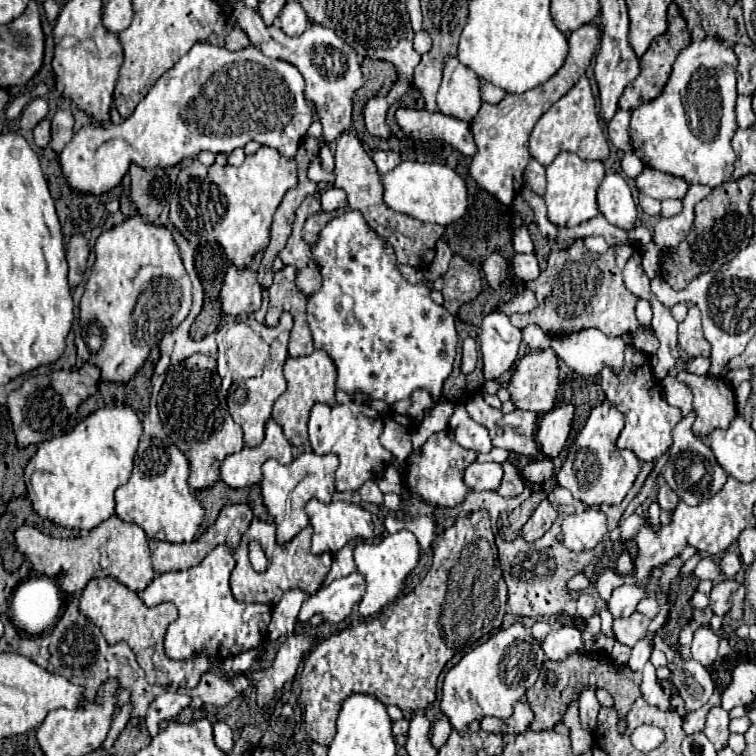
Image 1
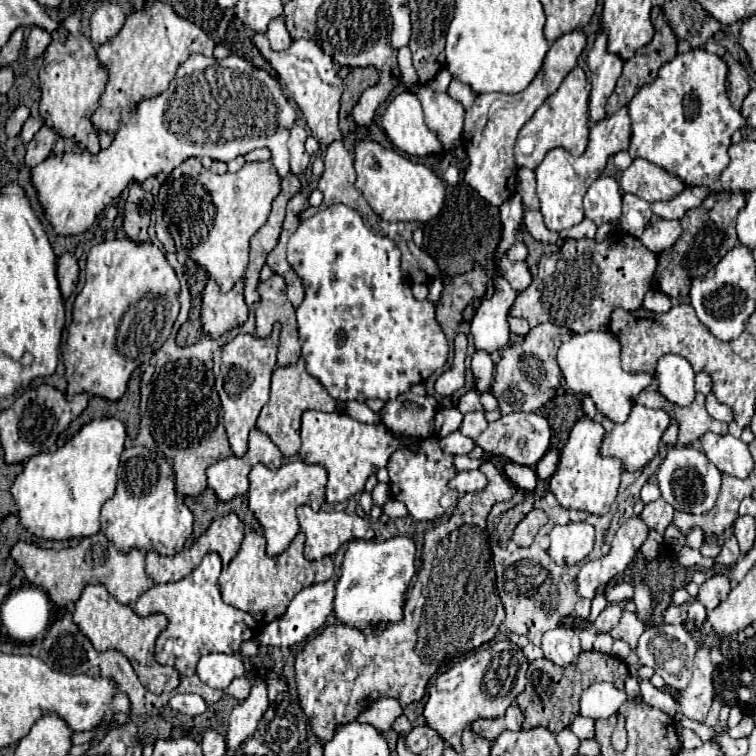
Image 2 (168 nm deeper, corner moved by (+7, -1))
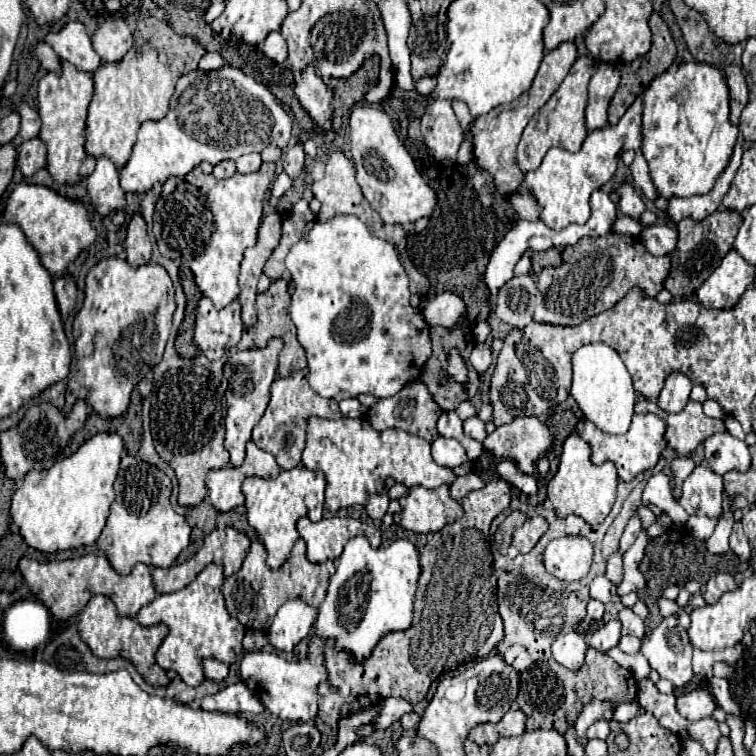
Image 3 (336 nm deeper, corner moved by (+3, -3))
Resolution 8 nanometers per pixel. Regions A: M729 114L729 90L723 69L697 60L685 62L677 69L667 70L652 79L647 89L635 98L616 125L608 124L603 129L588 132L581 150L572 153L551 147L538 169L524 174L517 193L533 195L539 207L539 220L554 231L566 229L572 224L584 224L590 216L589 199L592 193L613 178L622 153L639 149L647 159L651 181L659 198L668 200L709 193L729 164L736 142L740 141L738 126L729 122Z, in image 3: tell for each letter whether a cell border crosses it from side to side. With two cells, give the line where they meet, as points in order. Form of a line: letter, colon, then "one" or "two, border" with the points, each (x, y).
A: two, border (642, 94), (641, 121), (640, 148)

